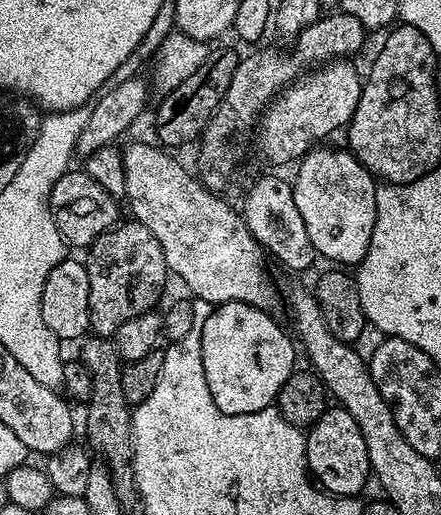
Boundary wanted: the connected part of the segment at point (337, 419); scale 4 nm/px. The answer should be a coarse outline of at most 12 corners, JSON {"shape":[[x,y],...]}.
{"shape":[[327,408],[305,440],[325,493],[361,495],[372,478],[348,411]]}

